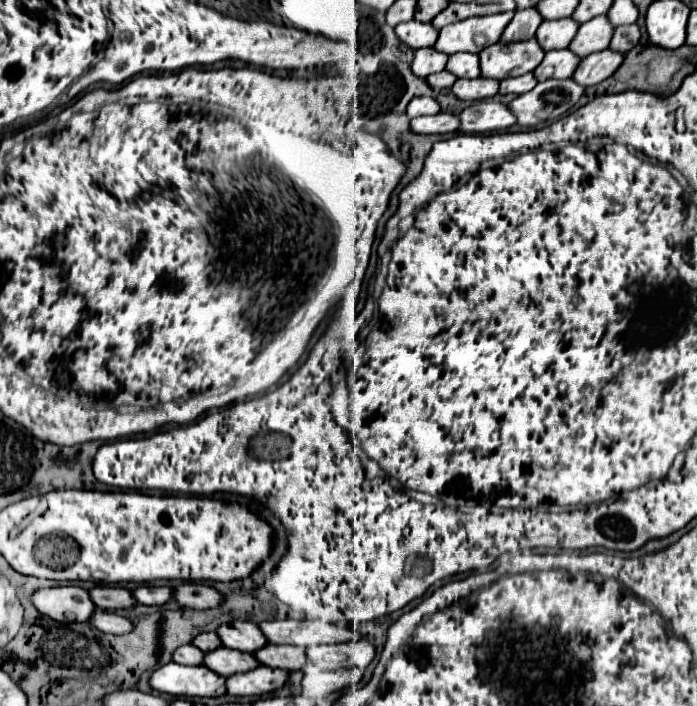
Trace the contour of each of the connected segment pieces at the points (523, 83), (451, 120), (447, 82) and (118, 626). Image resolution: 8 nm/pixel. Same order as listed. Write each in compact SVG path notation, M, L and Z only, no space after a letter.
M522 74L516 78L506 78L500 82L500 94L522 94L532 90L532 86L536 86L536 78L534 74Z
M436 114L436 116L420 116L410 120L410 128L416 134L446 134L458 130L458 118L452 114Z
M442 70L442 72L438 72L438 74L428 76L426 82L428 82L434 90L444 90L444 88L450 88L450 86L456 82L456 76L450 74L450 72L446 72L446 70Z
M96 608L94 614L90 616L90 624L100 632L110 632L110 634L126 634L132 630L132 622L128 618L104 612L100 608Z

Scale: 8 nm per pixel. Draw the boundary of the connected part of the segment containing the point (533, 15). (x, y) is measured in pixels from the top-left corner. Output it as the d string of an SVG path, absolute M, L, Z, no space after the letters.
M534 8L526 10L516 10L512 22L506 26L500 42L520 42L520 40L530 40L536 34L536 28L540 26L542 16Z

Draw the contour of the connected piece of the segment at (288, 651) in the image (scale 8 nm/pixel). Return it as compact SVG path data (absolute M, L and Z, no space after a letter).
M266 644L260 650L254 652L254 658L262 666L270 668L284 668L284 670L300 670L306 664L306 658L300 648L294 646L276 646L276 644Z

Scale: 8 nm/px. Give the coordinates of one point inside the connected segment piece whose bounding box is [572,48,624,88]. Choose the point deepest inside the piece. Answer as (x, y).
(593, 69)

